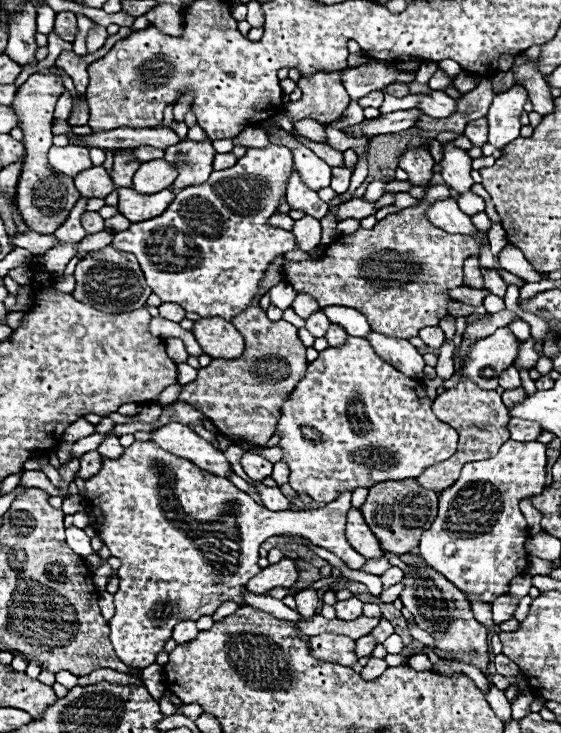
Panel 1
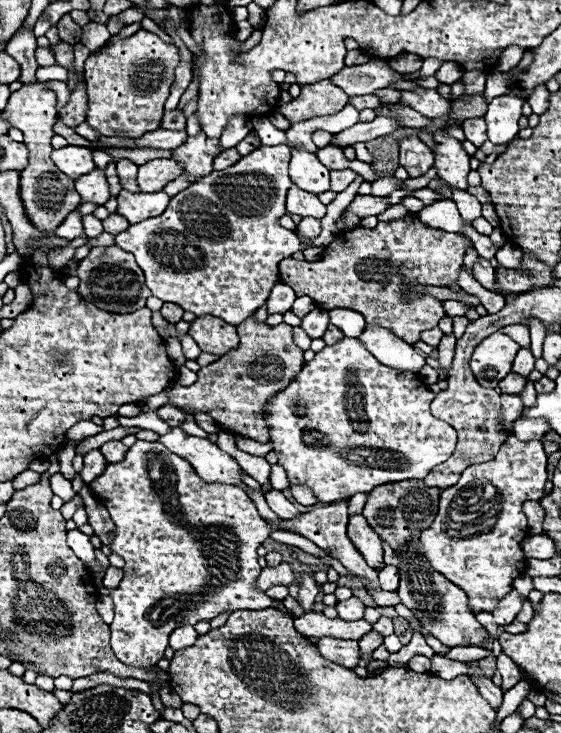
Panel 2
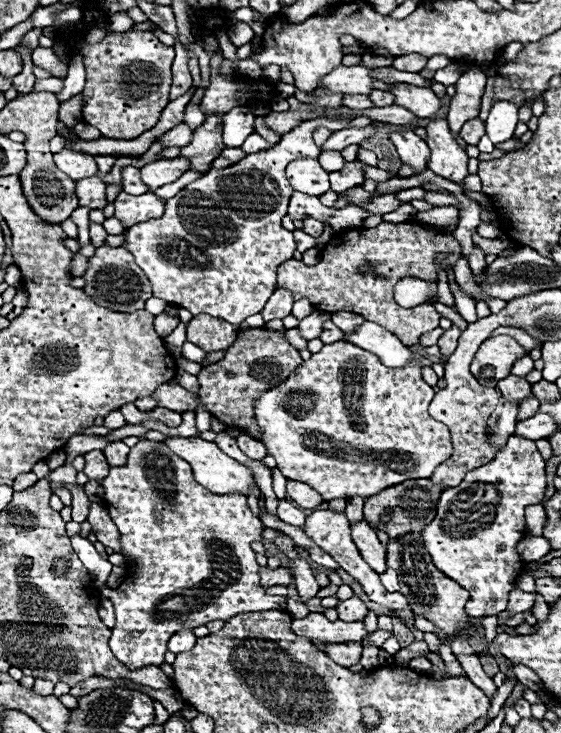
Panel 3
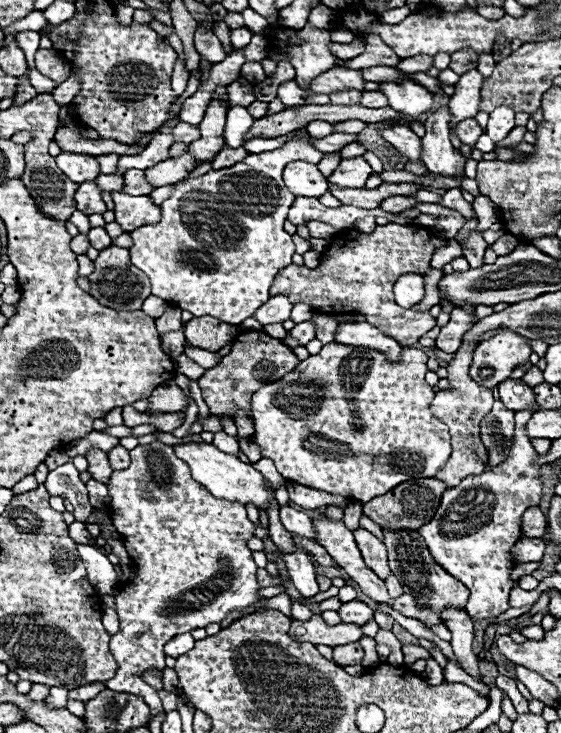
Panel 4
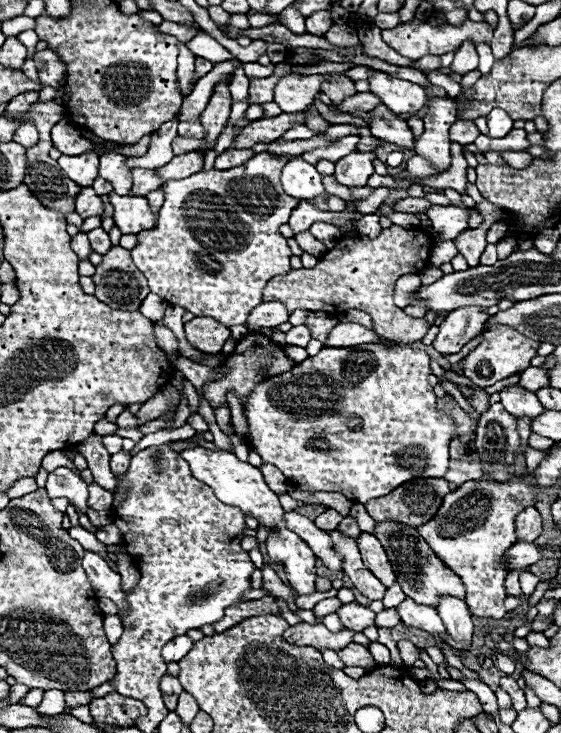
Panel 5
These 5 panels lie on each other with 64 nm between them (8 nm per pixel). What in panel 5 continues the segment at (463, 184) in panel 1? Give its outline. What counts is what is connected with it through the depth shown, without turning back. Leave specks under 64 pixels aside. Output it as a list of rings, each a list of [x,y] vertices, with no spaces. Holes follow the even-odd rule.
[[[430,98],[424,120],[424,134],[416,140],[416,154],[426,158],[438,172],[450,168],[448,130],[456,122],[456,106],[450,98]]]

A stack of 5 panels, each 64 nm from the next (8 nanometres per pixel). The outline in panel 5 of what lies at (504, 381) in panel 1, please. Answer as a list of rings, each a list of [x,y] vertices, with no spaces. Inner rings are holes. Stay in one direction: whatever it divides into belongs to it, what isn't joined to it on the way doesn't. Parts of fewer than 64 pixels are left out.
[[[518,384],[514,386],[506,386],[500,392],[500,402],[504,404],[504,408],[514,414],[514,416],[528,416],[528,418],[536,418],[536,414],[542,414],[544,408],[540,406],[538,398],[534,392],[520,388]]]

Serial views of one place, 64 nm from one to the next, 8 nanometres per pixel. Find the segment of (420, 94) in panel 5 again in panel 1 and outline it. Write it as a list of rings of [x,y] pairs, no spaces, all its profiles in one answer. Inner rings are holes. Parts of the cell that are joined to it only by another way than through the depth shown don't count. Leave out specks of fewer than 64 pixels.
[[[434,90],[422,96],[422,102],[418,104],[418,108],[422,108],[424,114],[430,118],[448,118],[450,114],[456,112],[456,100],[450,98],[446,92]]]

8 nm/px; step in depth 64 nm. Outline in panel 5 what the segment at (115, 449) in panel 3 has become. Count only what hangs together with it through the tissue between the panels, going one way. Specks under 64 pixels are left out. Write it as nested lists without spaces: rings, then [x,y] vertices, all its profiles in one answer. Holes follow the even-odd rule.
[[[124,450],[112,454],[110,466],[112,466],[112,472],[114,474],[124,474],[124,470],[128,470],[128,466],[130,466],[130,454],[124,452]]]

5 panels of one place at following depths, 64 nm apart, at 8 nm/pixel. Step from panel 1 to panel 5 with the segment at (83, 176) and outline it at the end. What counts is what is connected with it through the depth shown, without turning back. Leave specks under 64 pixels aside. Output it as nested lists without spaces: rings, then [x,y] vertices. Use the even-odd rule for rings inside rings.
[[[84,186],[80,190],[80,194],[76,196],[76,212],[82,218],[88,216],[102,216],[104,214],[104,204],[100,200],[100,196],[94,192],[92,186]]]

